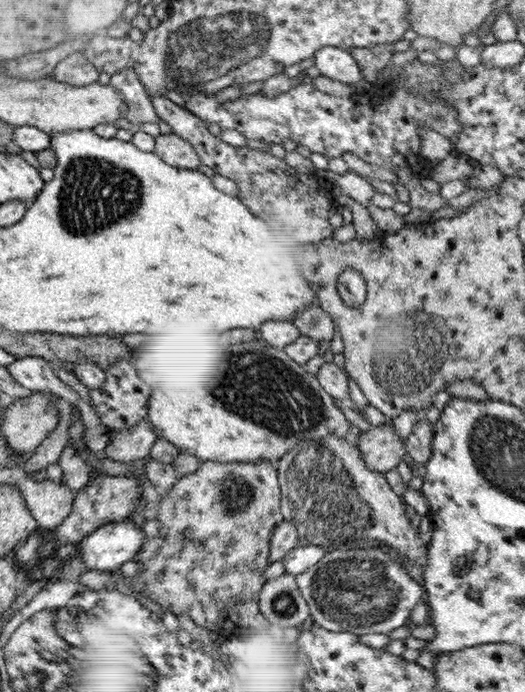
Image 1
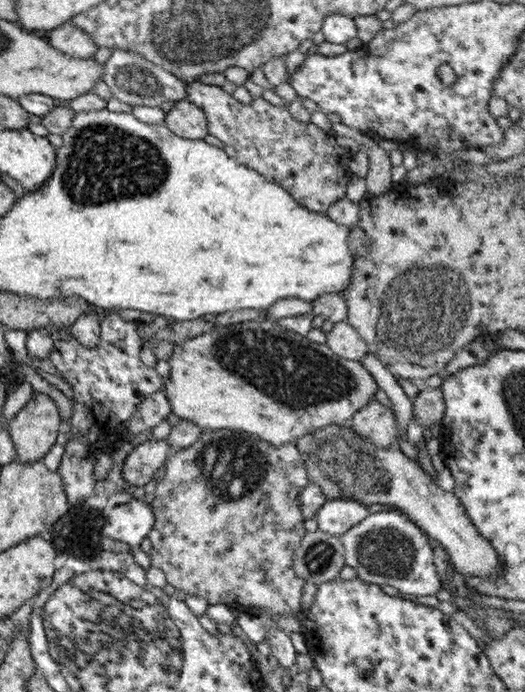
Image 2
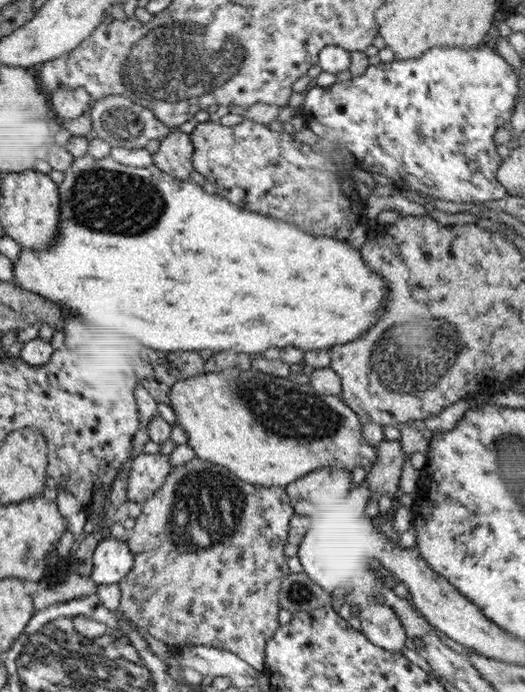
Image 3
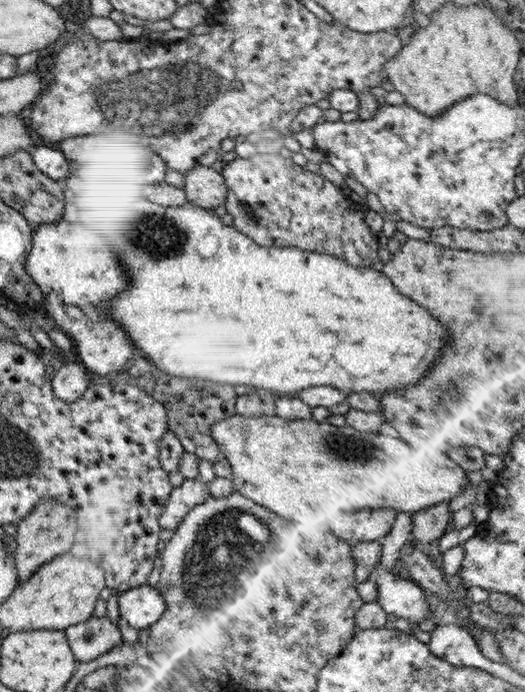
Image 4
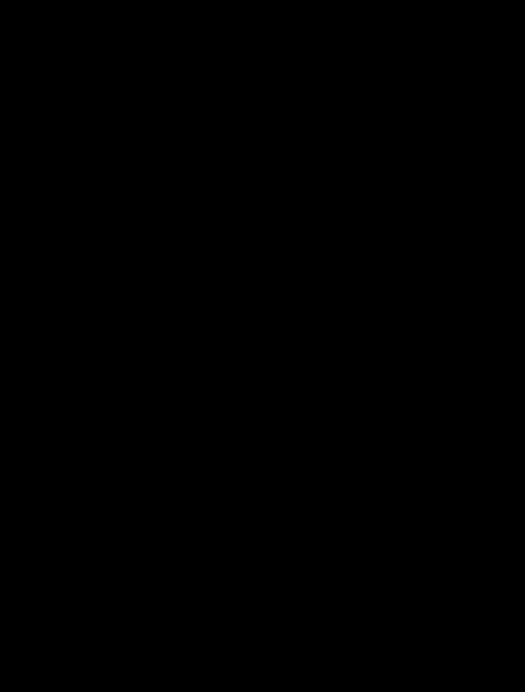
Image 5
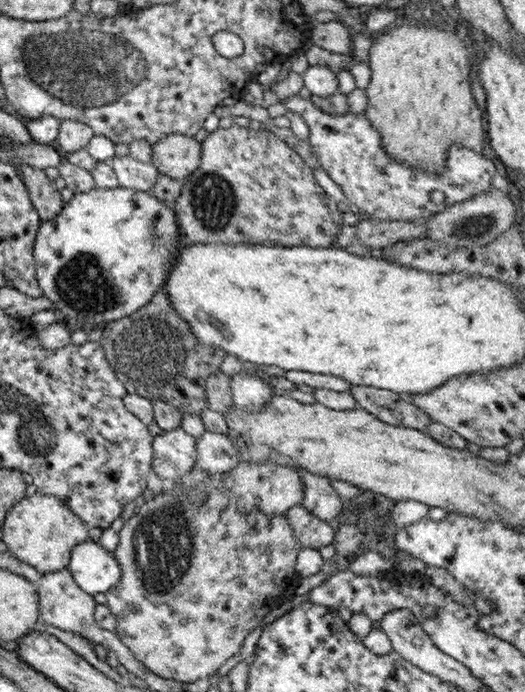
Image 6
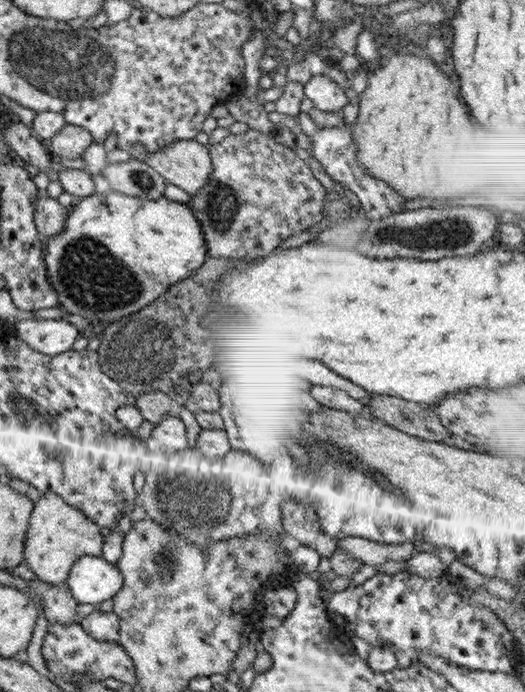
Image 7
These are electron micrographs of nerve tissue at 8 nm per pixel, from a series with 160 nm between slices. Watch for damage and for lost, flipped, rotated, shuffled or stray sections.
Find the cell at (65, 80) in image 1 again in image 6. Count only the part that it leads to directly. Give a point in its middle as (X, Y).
(73, 136)

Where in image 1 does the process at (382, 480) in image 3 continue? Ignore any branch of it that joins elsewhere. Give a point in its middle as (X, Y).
(418, 446)

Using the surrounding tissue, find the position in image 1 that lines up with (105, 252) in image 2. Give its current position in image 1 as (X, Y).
(101, 278)

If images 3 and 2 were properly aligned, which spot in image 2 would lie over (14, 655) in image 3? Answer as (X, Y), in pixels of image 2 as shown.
(40, 612)

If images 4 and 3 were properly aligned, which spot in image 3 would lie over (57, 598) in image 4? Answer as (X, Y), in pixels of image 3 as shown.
(22, 551)

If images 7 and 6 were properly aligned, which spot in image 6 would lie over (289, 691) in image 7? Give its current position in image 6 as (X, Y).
(279, 688)

